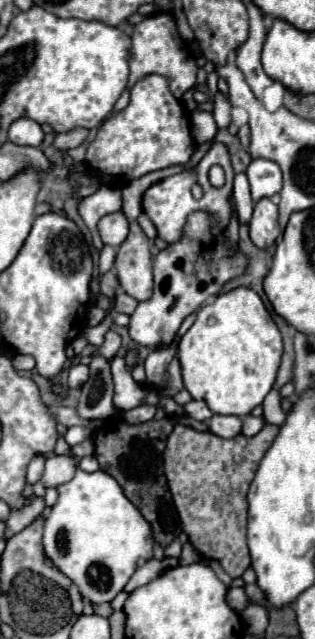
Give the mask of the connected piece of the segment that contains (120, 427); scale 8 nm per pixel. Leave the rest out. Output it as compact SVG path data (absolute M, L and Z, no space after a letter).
M110 418L102 426L98 426L92 434L92 442L96 446L96 460L100 462L100 470L110 474L124 490L128 500L142 512L142 516L150 522L154 538L158 544L168 546L172 538L176 536L174 532L168 532L164 526L168 522L160 522L158 518L158 502L162 500L166 492L166 478L164 468L162 468L162 452L166 448L166 440L170 432L174 430L174 420L162 418L162 420L148 420L142 424L128 424L120 418Z

